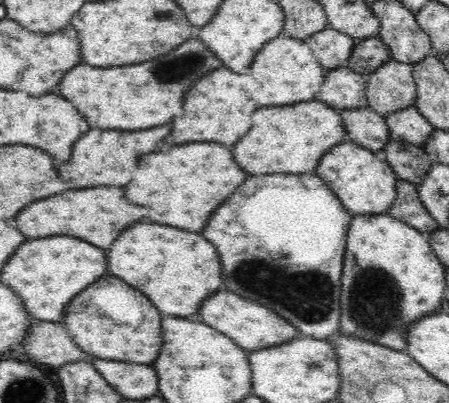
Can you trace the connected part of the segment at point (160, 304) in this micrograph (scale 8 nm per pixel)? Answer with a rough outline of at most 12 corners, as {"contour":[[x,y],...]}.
{"contour":[[137,221],[108,271],[163,316],[196,319],[224,288],[199,232]]}

